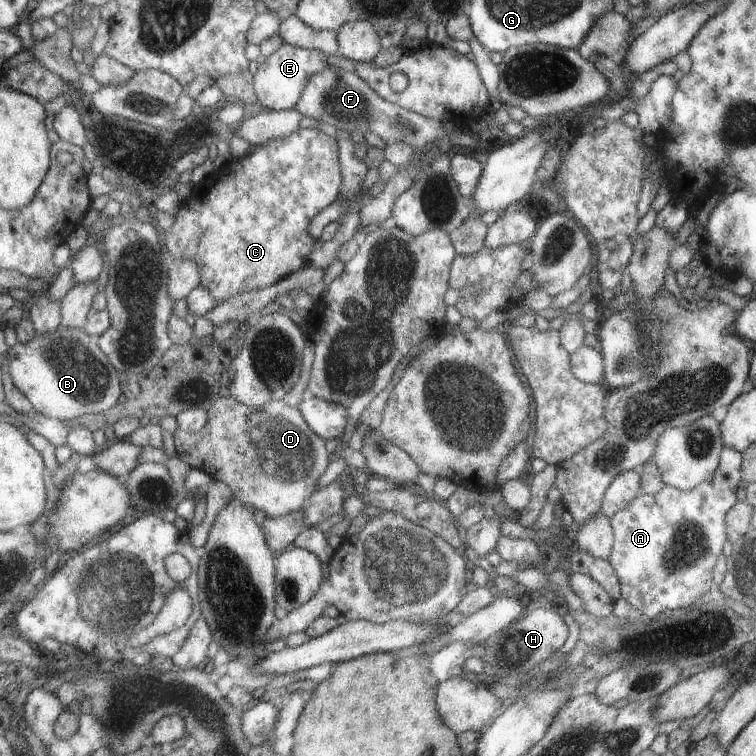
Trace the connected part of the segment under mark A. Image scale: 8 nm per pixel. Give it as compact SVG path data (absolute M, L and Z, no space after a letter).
M722 446L719 454L718 466L715 468L713 475L709 476L707 480L703 480L703 482L697 484L697 486L694 486L691 490L677 490L677 488L664 485L658 492L651 495L637 492L633 500L629 500L625 506L622 506L611 516L612 547L606 561L609 563L609 566L615 570L615 576L617 576L617 580L619 580L620 597L623 598L633 610L637 610L642 616L653 618L653 616L657 616L657 614L661 614L661 612L665 612L665 610L673 611L678 608L691 608L691 604L693 604L699 596L710 591L709 588L712 582L711 569L716 562L717 556L721 553L721 547L727 540L724 522L725 513L729 510L729 507L733 506L735 501L737 501L735 492L739 482L741 482L741 472L739 472L739 468L741 468L741 456L739 452L735 452L733 448Z

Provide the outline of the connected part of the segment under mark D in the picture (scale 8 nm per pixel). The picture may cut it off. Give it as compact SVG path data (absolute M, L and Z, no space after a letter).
M220 397L215 404L213 404L208 412L207 425L197 433L187 433L178 429L173 433L174 445L176 446L177 456L187 463L193 469L200 469L207 472L213 479L222 481L233 490L234 497L239 499L241 503L254 507L255 509L264 511L267 517L279 517L287 515L289 512L298 511L299 508L303 509L303 504L317 491L319 488L319 476L323 476L323 472L328 472L331 466L331 452L327 450L327 442L317 433L309 428L297 408L288 406L283 399L277 399L266 403L261 409L249 407L243 403L236 402L232 397Z

